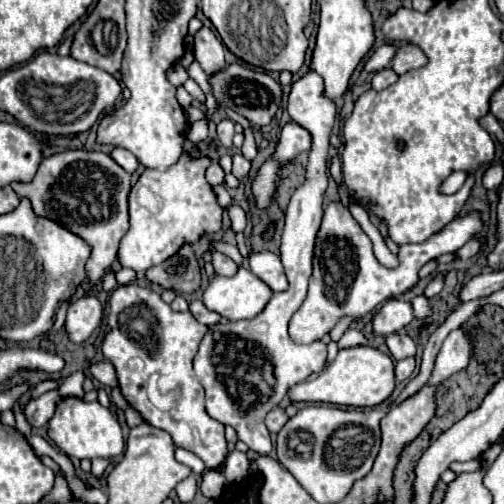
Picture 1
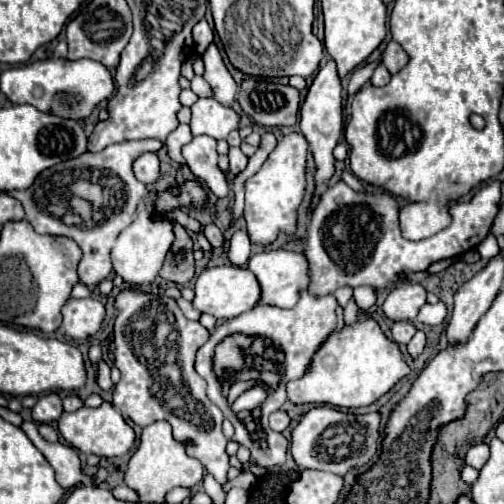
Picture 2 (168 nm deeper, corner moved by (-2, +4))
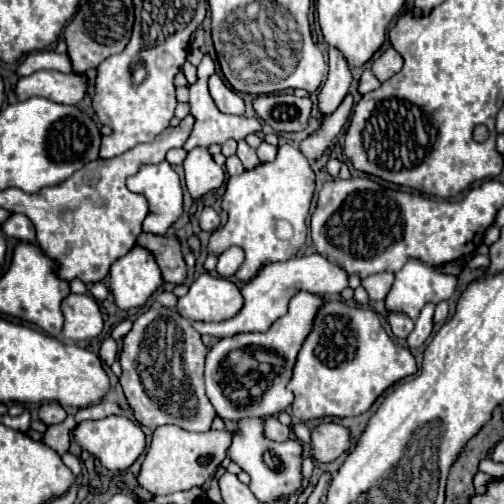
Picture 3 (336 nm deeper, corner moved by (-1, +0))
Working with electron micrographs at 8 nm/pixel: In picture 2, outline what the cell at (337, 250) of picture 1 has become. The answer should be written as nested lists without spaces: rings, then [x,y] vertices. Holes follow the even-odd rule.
[[[494,180],[482,186],[470,202],[456,202],[450,206],[452,222],[442,232],[424,238],[424,240],[406,240],[400,234],[400,224],[396,214],[400,212],[400,204],[390,192],[356,192],[344,182],[328,186],[310,220],[306,250],[304,254],[310,260],[312,284],[310,294],[324,296],[332,294],[336,288],[350,284],[356,286],[374,286],[380,292],[396,282],[400,272],[416,272],[426,270],[432,262],[458,258],[478,244],[490,234],[492,222],[496,218],[500,206],[500,182]]]

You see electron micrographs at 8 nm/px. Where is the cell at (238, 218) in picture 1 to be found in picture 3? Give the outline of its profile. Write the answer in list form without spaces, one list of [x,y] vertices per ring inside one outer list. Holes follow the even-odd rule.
[[[239,246],[227,248],[227,250],[219,256],[219,262],[217,262],[217,272],[219,272],[219,276],[223,276],[223,278],[235,276],[235,272],[241,268],[243,260],[245,260],[245,252],[243,252]]]

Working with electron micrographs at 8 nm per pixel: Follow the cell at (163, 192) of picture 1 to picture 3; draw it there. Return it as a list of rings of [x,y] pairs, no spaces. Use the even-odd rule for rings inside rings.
[[[135,244],[125,256],[117,258],[111,264],[109,274],[115,304],[123,310],[143,306],[163,282],[153,252],[139,244]]]

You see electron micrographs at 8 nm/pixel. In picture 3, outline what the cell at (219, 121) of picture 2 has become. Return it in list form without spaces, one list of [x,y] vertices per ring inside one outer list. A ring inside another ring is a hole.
[[[209,55],[203,56],[199,68],[197,68],[197,82],[193,86],[189,86],[189,104],[191,104],[191,116],[195,118],[193,124],[193,132],[185,142],[185,150],[191,150],[195,146],[211,146],[211,144],[225,144],[227,140],[241,140],[251,132],[259,132],[261,130],[261,122],[257,118],[247,118],[247,116],[229,116],[219,112],[219,108],[215,106],[209,90],[207,90],[207,78],[213,74],[215,64],[213,58]]]

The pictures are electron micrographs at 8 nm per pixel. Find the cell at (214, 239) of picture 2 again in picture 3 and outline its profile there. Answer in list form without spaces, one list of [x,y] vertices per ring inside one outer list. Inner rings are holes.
[[[205,208],[199,216],[199,226],[203,232],[213,232],[219,228],[219,214],[213,208]]]

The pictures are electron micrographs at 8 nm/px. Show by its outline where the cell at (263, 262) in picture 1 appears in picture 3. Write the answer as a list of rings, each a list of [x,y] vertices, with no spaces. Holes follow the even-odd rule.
[[[319,254],[295,256],[295,258],[285,260],[285,262],[269,262],[249,282],[245,282],[241,286],[245,306],[239,310],[237,316],[233,316],[225,322],[219,322],[219,324],[217,322],[195,322],[195,320],[191,320],[191,326],[199,334],[209,334],[209,336],[215,336],[215,338],[233,336],[237,332],[265,332],[265,328],[269,328],[269,324],[273,324],[273,320],[285,316],[285,312],[289,308],[289,300],[299,290],[307,290],[307,292],[319,294],[319,296],[335,298],[335,296],[341,294],[343,288],[347,288],[345,270],[331,264],[329,260],[325,260]]]

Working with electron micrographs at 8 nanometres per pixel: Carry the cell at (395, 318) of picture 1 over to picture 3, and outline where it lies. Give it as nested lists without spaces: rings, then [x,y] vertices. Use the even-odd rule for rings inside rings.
[[[409,260],[397,274],[385,298],[387,312],[405,314],[415,320],[427,302],[449,300],[455,292],[455,276],[435,272],[435,266],[425,266],[419,260]]]

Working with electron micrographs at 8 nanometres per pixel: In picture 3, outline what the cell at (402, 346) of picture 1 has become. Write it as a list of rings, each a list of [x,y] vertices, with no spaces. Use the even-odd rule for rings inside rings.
[[[389,314],[389,326],[397,338],[407,338],[411,334],[415,322],[405,314]]]

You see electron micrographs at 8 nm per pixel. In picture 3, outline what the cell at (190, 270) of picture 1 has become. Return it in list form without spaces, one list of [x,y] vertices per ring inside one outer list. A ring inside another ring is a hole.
[[[143,232],[137,238],[137,244],[149,248],[161,268],[163,280],[171,284],[183,284],[187,276],[187,264],[183,260],[181,242],[177,236],[157,236],[151,232]]]

